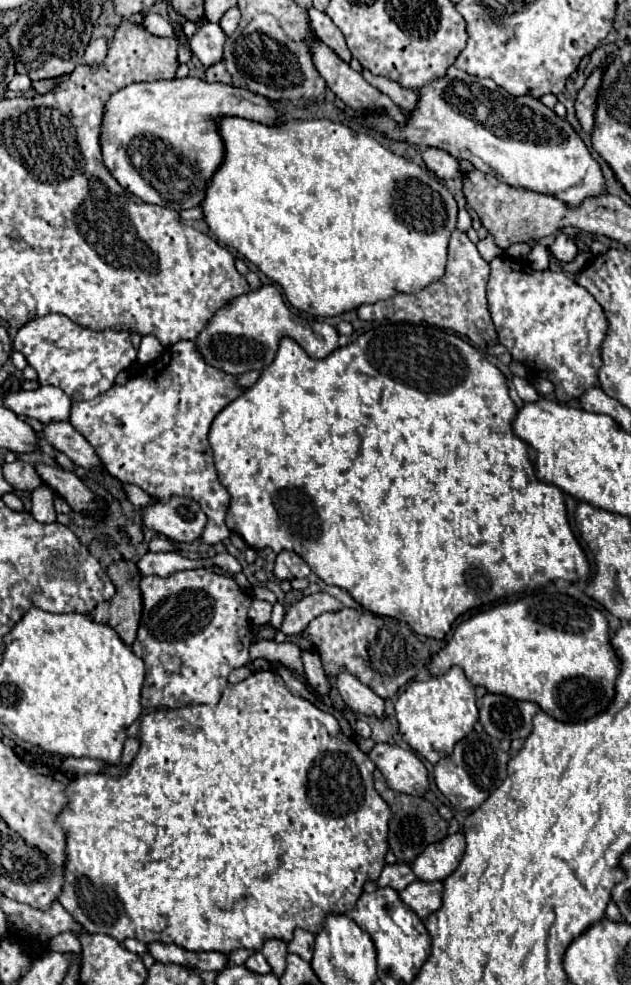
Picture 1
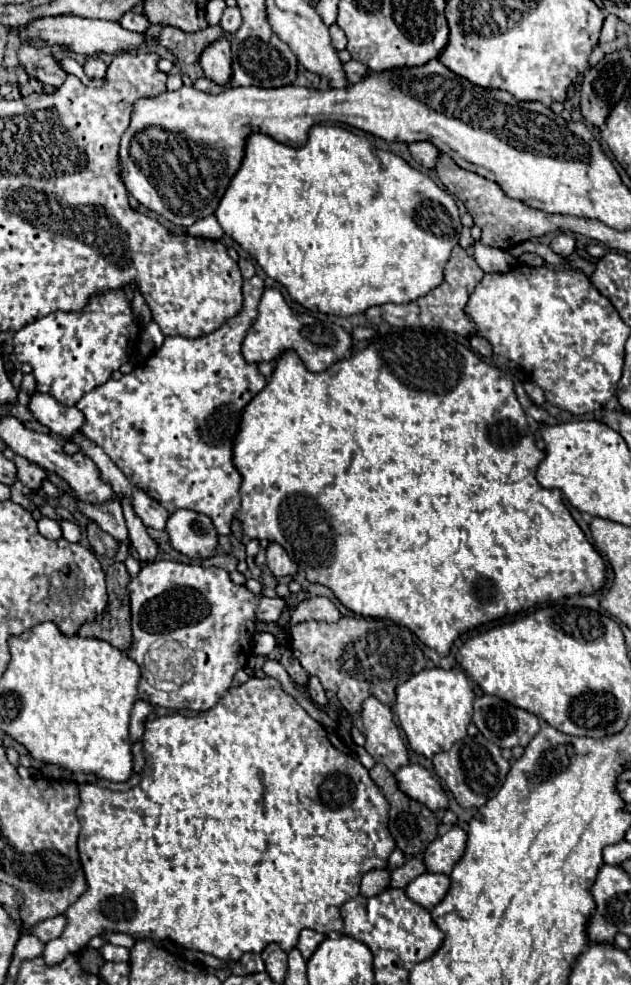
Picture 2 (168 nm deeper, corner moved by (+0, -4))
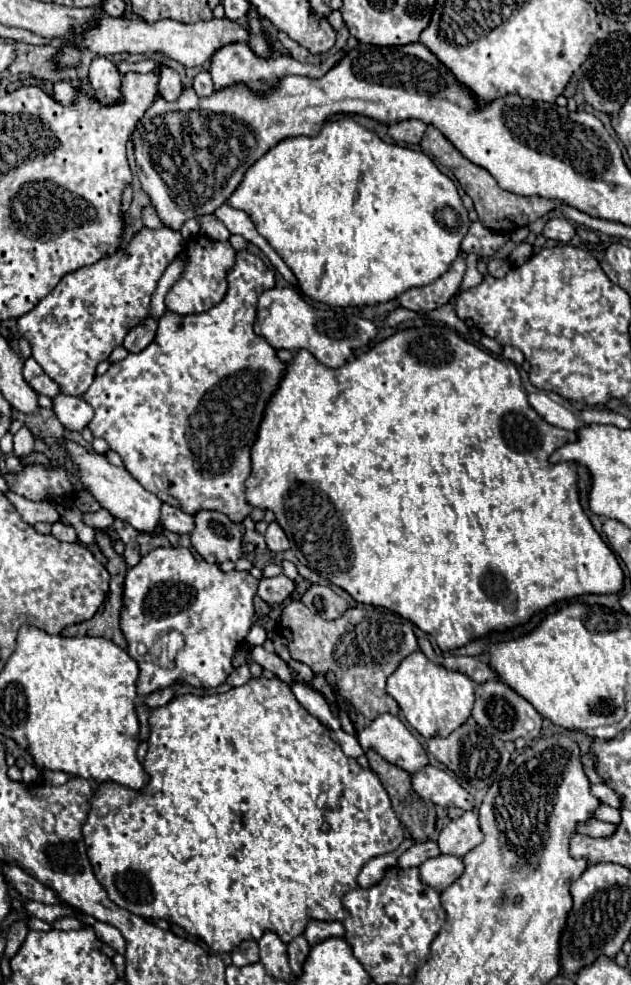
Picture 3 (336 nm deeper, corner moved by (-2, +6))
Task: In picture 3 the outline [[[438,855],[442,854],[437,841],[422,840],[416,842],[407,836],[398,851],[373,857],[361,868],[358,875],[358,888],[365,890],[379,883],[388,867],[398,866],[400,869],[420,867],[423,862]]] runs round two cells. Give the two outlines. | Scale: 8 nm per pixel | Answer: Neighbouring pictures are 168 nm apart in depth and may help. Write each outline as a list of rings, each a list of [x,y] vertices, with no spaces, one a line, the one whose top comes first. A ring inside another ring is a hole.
[[[406,837],[403,844],[398,848],[398,851],[386,853],[385,855],[379,855],[370,859],[358,875],[358,888],[359,890],[365,890],[368,887],[372,887],[381,881],[384,876],[385,870],[388,867],[398,866],[397,859],[401,853],[404,853],[407,848],[411,848],[416,840]]]
[[[422,840],[415,842],[411,848],[407,848],[404,853],[399,855],[398,867],[400,869],[408,869],[410,867],[420,867],[423,862],[437,857],[441,854],[437,841]]]

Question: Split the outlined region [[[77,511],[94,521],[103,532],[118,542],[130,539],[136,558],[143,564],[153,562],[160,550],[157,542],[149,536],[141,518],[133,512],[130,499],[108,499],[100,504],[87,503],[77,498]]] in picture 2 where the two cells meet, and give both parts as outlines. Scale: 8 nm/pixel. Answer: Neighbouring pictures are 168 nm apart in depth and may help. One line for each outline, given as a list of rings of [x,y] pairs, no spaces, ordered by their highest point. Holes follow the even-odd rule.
[[[77,498],[77,511],[94,521],[103,532],[109,533],[118,542],[128,539],[128,528],[120,500],[108,499],[100,504],[87,503]]]
[[[124,498],[120,502],[128,528],[128,539],[131,540],[136,558],[143,564],[153,562],[159,557],[157,549],[160,550],[160,546],[149,536],[141,518],[133,512],[130,499]]]

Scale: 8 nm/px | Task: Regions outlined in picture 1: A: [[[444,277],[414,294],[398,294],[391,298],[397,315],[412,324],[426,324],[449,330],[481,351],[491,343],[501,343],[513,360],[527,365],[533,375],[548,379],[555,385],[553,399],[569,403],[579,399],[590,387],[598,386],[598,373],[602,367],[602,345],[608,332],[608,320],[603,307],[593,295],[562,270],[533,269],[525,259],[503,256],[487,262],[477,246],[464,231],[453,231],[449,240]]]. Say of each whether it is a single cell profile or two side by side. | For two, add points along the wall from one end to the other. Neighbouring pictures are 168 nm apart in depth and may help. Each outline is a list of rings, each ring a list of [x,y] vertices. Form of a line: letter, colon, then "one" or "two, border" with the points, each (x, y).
A: two, border (490, 262), (485, 295), (488, 312), (498, 341)

